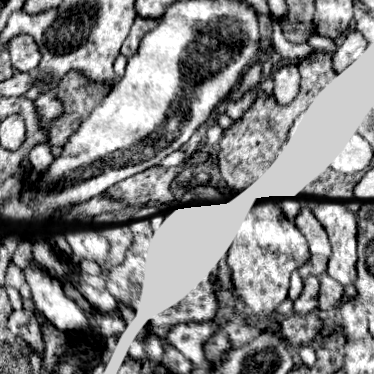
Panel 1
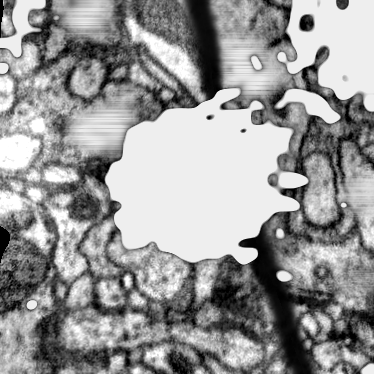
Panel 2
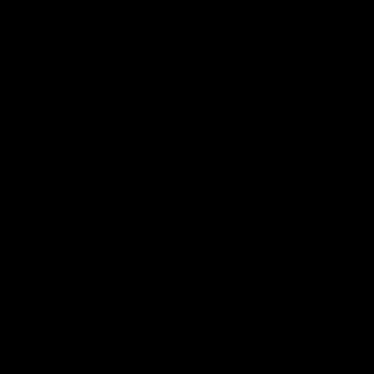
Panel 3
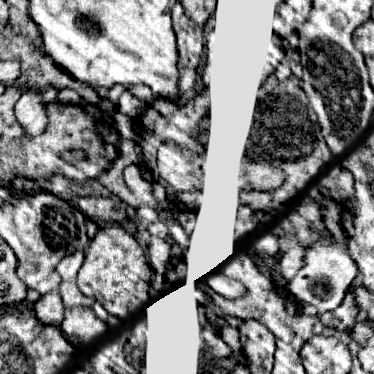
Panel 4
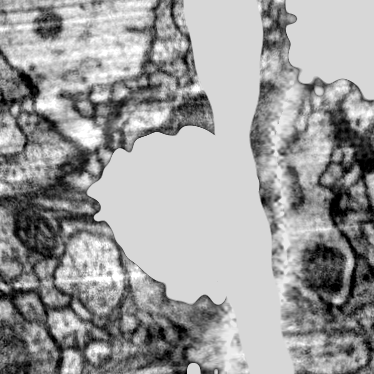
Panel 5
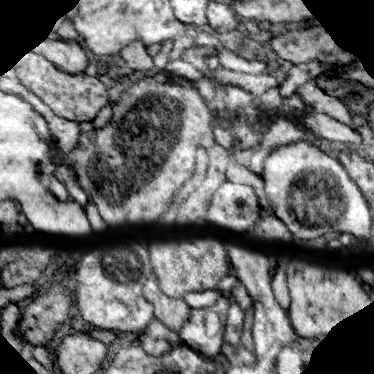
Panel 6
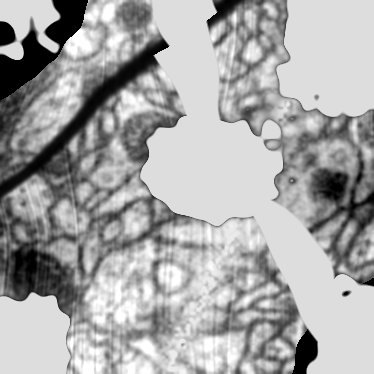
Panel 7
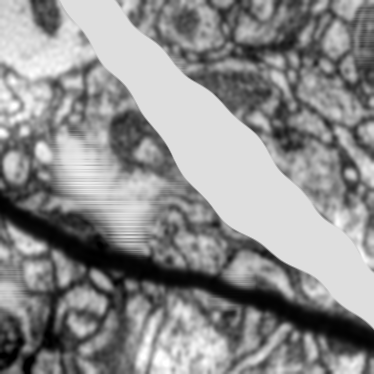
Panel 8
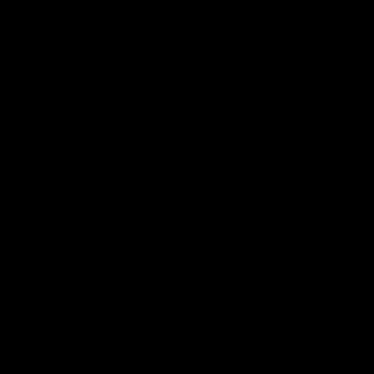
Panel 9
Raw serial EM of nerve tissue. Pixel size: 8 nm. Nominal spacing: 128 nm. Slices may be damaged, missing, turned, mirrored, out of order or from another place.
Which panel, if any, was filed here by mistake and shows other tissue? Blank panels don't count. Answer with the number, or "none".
7

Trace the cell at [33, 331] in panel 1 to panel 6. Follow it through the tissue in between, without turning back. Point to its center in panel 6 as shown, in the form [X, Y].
[373, 187]

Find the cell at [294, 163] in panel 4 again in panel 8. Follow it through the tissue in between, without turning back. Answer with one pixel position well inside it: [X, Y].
[125, 127]

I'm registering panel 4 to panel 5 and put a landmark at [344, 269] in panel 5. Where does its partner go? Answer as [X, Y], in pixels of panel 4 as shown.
[341, 279]

